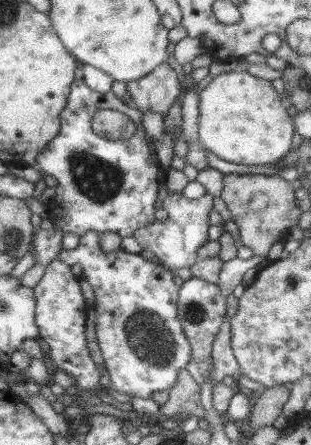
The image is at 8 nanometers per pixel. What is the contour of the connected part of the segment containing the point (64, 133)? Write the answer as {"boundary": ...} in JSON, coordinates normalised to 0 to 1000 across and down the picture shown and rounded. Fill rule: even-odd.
{"boundary":[[[241,178],[228,189],[225,207],[209,245],[193,254],[196,283],[174,312],[151,321],[151,330],[119,348],[119,371],[161,407],[154,454],[161,461],[196,463],[193,474],[158,467],[158,494],[167,494],[180,515],[122,512],[109,521],[103,564],[113,589],[125,596],[151,596],[186,580],[199,562],[199,519],[260,530],[273,521],[360,519],[395,533],[421,533],[444,515],[492,503],[498,492],[498,454],[511,425],[511,398],[518,380],[508,380],[489,357],[489,324],[466,299],[457,272],[457,252],[441,243],[412,240],[408,234],[376,220],[360,204],[318,209],[299,204],[264,178]],[[325,245],[376,247],[408,256],[437,281],[437,299],[408,315],[350,317],[318,308],[296,292],[296,267],[302,256]]]}

